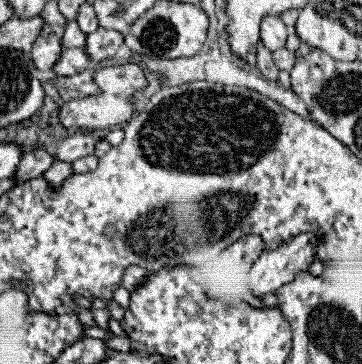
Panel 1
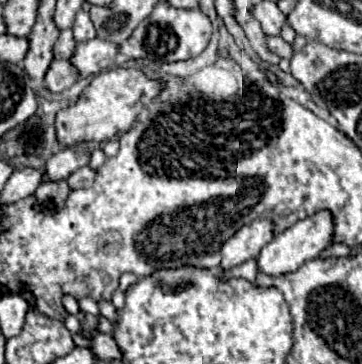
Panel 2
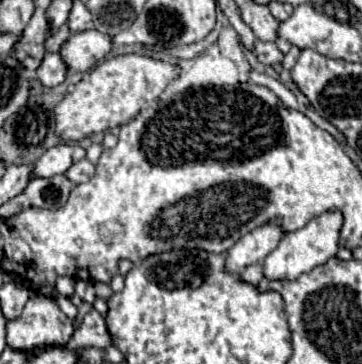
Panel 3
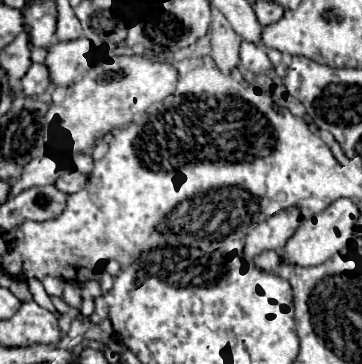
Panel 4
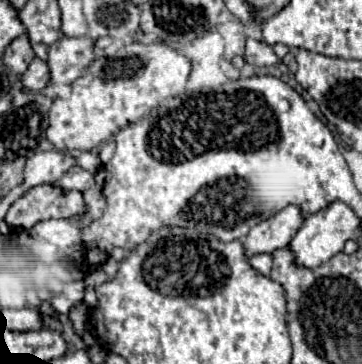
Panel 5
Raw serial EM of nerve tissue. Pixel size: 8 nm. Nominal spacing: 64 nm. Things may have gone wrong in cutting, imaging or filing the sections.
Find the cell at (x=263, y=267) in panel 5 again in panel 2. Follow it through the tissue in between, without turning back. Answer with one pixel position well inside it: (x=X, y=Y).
(x=247, y=270)

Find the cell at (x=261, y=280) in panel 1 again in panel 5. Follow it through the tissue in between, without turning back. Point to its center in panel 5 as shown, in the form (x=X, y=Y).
(x=324, y=234)

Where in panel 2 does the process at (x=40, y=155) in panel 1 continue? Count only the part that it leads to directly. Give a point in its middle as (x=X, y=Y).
(x=23, y=184)

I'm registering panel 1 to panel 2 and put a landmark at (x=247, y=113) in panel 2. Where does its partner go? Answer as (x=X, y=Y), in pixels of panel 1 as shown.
(x=246, y=123)

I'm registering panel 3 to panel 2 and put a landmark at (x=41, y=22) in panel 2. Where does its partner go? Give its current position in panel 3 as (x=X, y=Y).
(x=42, y=12)

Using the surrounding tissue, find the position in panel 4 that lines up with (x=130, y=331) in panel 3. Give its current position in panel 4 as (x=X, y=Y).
(x=138, y=324)

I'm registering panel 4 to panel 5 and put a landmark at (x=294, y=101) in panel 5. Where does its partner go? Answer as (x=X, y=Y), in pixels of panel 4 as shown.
(x=286, y=108)

